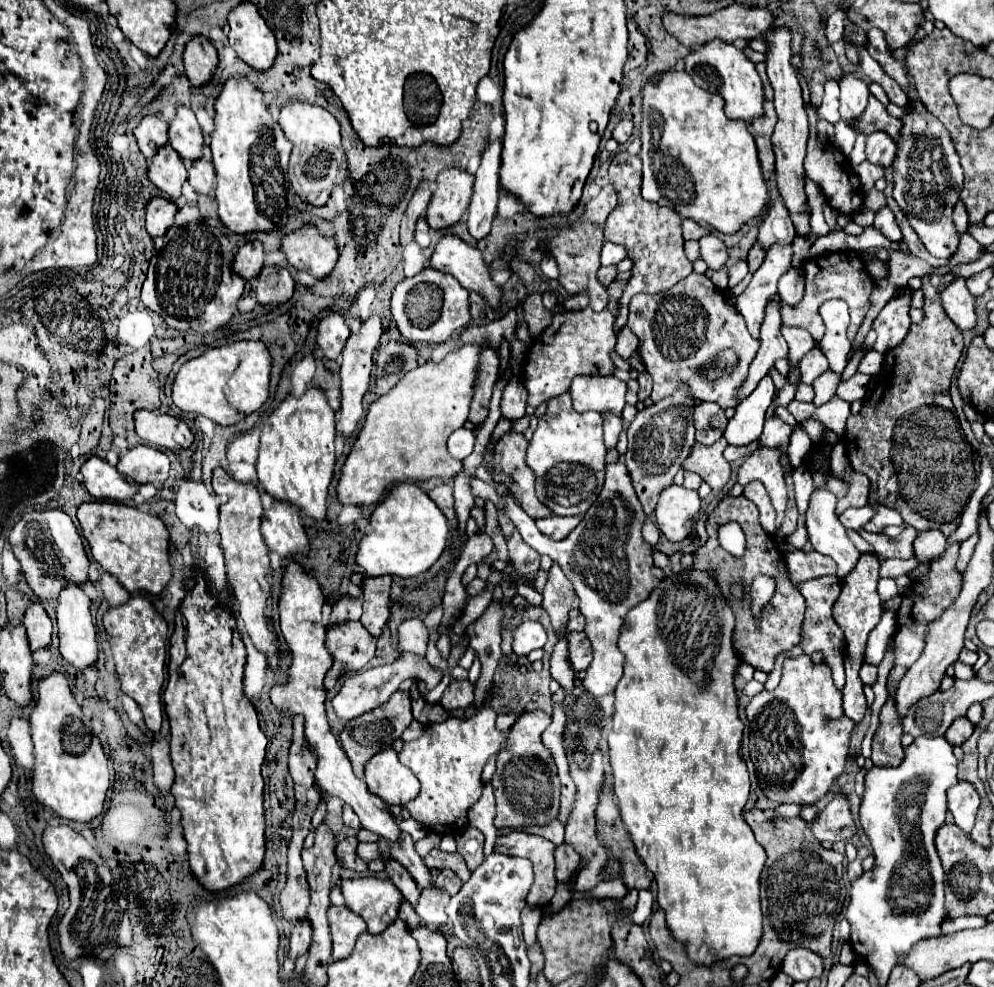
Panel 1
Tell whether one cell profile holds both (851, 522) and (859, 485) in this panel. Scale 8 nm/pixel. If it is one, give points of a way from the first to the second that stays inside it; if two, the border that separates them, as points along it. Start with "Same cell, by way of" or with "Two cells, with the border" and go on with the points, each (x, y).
Two cells, with the border (844, 511), (846, 511), (846, 509), (849, 508), (860, 508), (868, 504)

